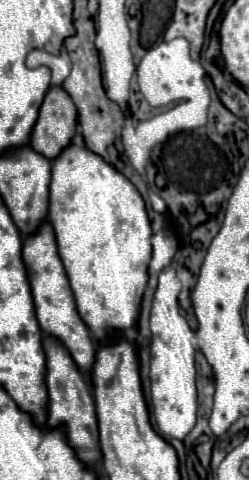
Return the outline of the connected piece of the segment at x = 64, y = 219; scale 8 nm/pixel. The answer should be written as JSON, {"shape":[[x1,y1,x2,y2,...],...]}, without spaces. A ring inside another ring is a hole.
{"shape":[[69,143,51,161,51,183,49,183,49,223,55,229,59,257,65,265,81,319,93,331,95,339,105,339,107,331,123,333,133,327,139,317,141,297,147,285,147,265,151,261,151,225,145,211,143,197,135,185,121,175,115,167,105,163,101,155]]}

